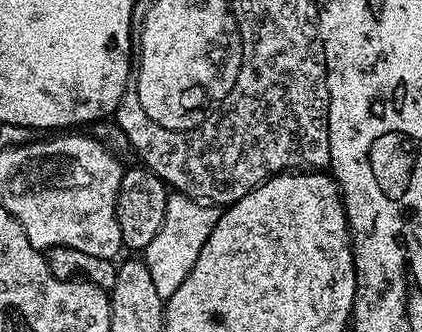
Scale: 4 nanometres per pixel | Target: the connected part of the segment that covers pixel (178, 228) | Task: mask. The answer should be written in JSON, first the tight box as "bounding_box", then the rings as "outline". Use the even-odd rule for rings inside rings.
{"bounding_box":[142,192,220,299],"outline":[[[178,192],[172,193],[165,204],[165,220],[161,220],[161,232],[149,240],[146,250],[142,251],[142,261],[147,263],[149,276],[153,276],[153,284],[157,288],[157,296],[169,299],[181,284],[185,284],[185,276],[197,264],[197,256],[201,248],[205,248],[205,240],[209,240],[209,232],[217,224],[220,207],[194,202]]]}

